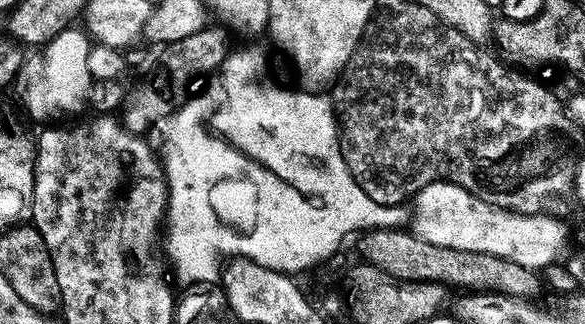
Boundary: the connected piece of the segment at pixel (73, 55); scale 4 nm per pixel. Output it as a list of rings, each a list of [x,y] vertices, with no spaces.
[[[70,27],[60,32],[56,38],[44,46],[45,51],[41,59],[28,58],[22,67],[21,86],[23,85],[23,99],[25,107],[30,115],[42,123],[55,123],[69,115],[81,112],[88,106],[90,89],[94,85],[94,79],[90,75],[87,57],[91,46],[90,38],[84,30]]]

